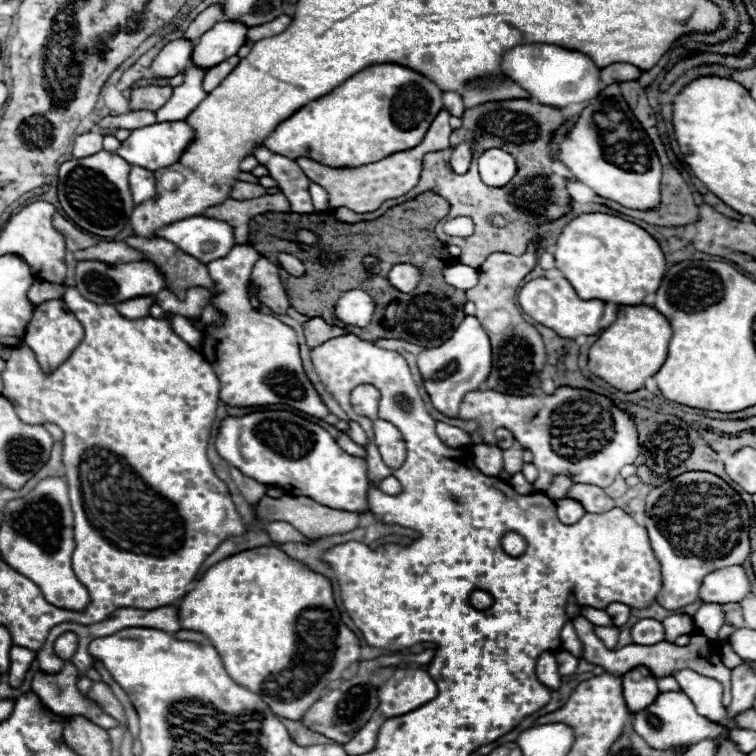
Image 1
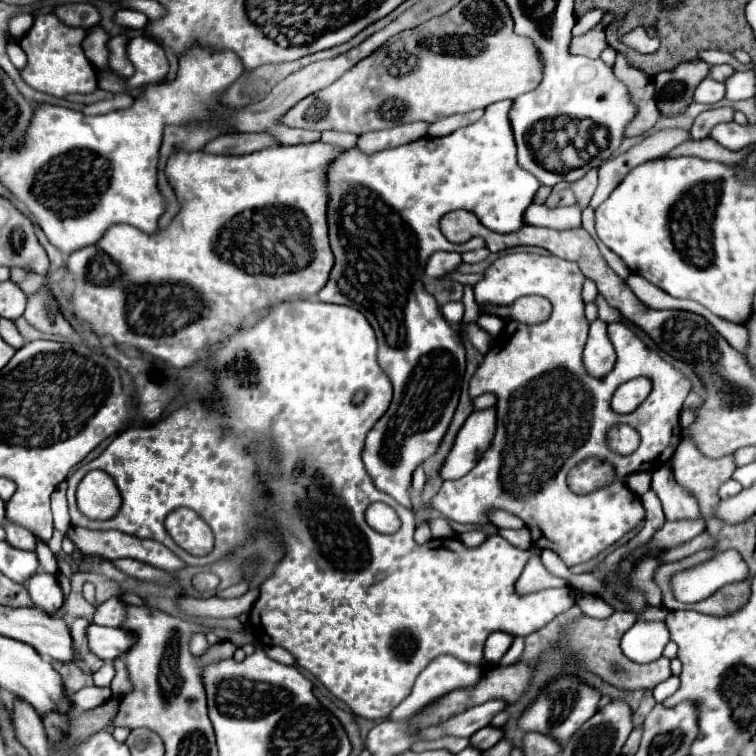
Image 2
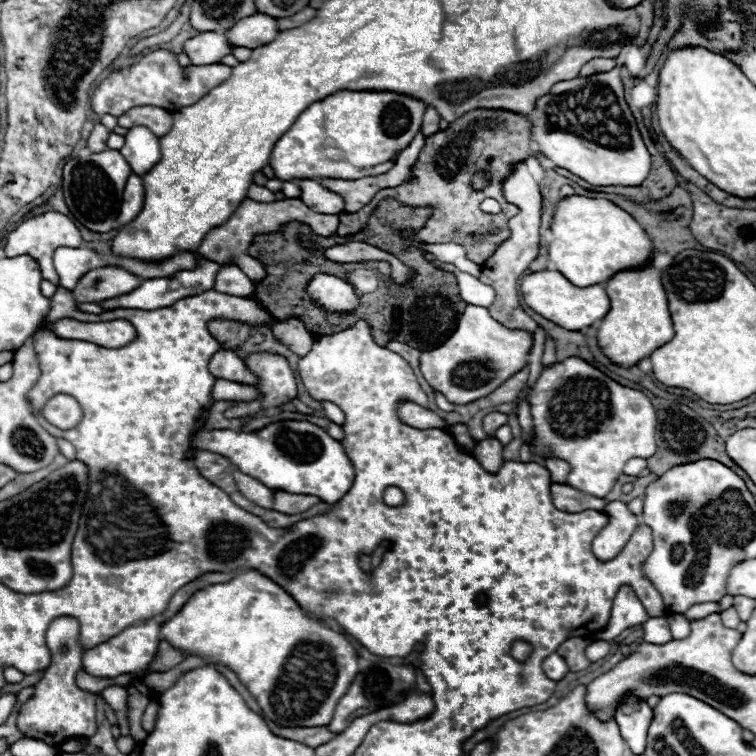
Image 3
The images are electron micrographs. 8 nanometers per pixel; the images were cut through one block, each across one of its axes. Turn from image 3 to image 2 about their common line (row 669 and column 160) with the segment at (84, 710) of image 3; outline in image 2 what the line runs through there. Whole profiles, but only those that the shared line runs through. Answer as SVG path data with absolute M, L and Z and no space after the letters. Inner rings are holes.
M146 36L132 38L126 46L126 56L136 68L134 76L130 76L128 80L124 78L128 88L140 88L146 84L162 82L168 74L168 60L164 50Z

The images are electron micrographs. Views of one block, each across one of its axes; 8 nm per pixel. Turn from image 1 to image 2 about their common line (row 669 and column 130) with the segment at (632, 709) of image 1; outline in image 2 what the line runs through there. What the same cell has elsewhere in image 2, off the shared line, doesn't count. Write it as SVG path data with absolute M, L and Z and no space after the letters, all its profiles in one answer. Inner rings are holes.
M98 624L88 626L86 640L88 640L88 650L102 660L112 660L116 656L122 656L134 644L134 636L130 632Z

